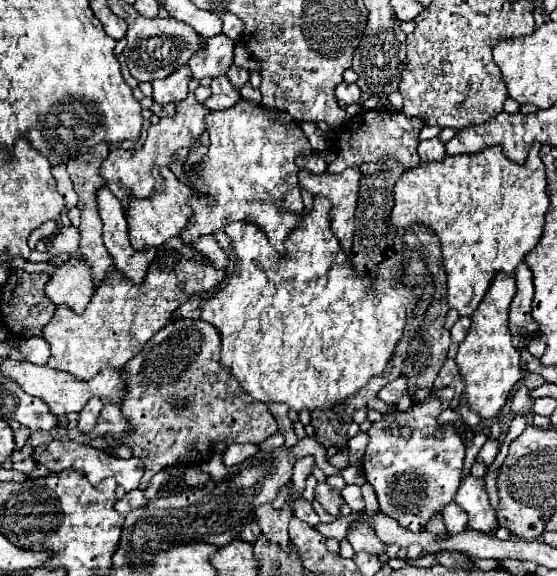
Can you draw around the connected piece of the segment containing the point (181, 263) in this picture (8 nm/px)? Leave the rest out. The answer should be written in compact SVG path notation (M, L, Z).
M182 237L168 239L158 247L140 287L112 267L108 279L98 287L82 313L74 313L70 307L58 305L52 321L44 327L44 339L52 349L48 365L52 369L68 371L82 381L92 379L106 361L114 367L124 367L144 349L146 341L170 321L172 313L192 293L208 291L226 277L226 273L208 263L206 257L202 257L204 261L196 261L196 253L198 251Z

